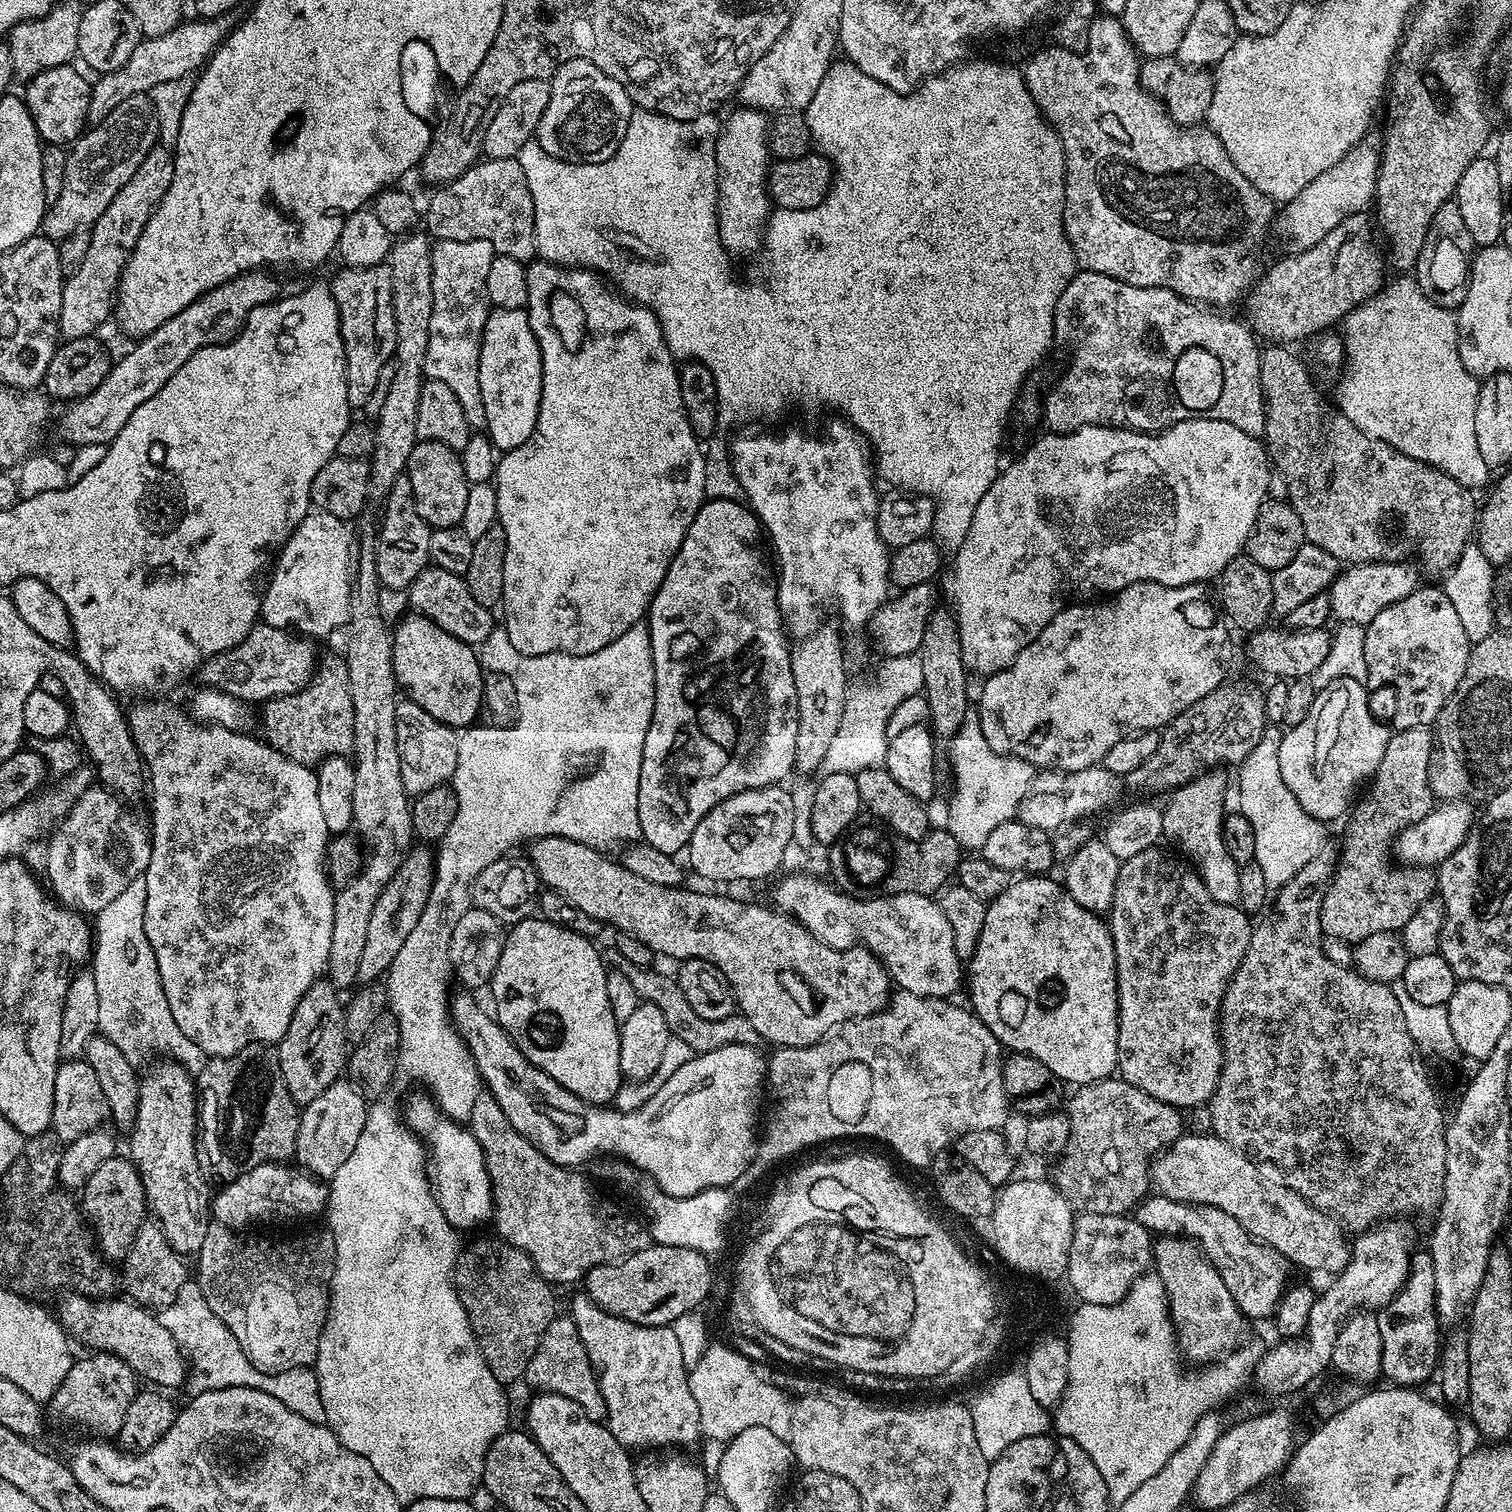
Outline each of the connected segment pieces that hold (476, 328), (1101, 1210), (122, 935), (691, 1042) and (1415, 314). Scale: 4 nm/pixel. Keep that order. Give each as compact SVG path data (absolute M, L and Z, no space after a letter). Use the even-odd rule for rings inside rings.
M436 240L432 244L434 306L430 310L430 342L426 342L424 374L429 380L443 382L452 391L472 430L486 429L486 406L482 406L482 390L478 386L478 362L490 311L486 274L490 274L493 255L490 242L485 240Z
M1111 1076L1105 1080L1098 1080L1094 1083L1079 1085L1073 1092L1072 1098L1066 1105L1066 1111L1071 1122L1071 1137L1068 1139L1066 1150L1055 1161L1054 1174L1052 1174L1052 1181L1063 1197L1069 1202L1071 1207L1077 1213L1090 1214L1114 1214L1115 1216L1125 1215L1132 1209L1137 1207L1137 1204L1149 1193L1151 1187L1151 1162L1159 1155L1159 1152L1171 1145L1177 1138L1183 1135L1184 1128L1182 1128L1183 1113L1168 1103L1159 1102L1157 1099L1151 1098L1150 1094L1140 1090L1136 1086L1123 1080L1118 1076Z
M143 876L134 878L134 882L130 882L118 898L114 898L114 902L95 913L90 971L94 974L94 986L98 986L98 1032L114 1042L114 1046L118 1046L128 1060L141 1062L151 1052L157 1052L157 1057L175 1060L188 1072L198 1074L204 1069L206 1057L198 1042L190 1042L190 1038L178 1030L178 1022L174 1022L174 1014L170 1014L170 1002L166 1002L166 994L162 990L158 962L154 958L154 950L150 950L150 938L146 938L145 914L146 882Z
M629 967L627 969L630 982L634 982L634 990L638 990L641 1001L659 1006L666 1017L669 1033L675 1039L686 1042L686 1046L690 1046L693 1053L709 1052L718 1050L722 1046L734 1046L735 1044L756 1046L761 1043L760 1035L753 1030L745 1016L737 1014L721 1020L702 1018L702 1014L694 1014L690 1002L686 1002L686 994L682 994L679 984L671 975L663 976L660 972L652 971L648 968Z
M1400 274L1395 278L1393 284L1392 281L1385 283L1376 295L1365 304L1359 304L1342 321L1345 357L1340 392L1344 396L1352 392L1352 400L1345 402L1342 415L1350 418L1354 426L1370 438L1378 438L1402 454L1442 470L1464 488L1477 490L1490 476L1490 469L1486 462L1482 462L1482 453L1478 451L1478 438L1474 435L1474 410L1478 410L1481 381L1468 375L1466 366L1462 366L1455 315L1441 315L1444 317L1440 320L1440 344L1420 344L1420 324L1435 322L1437 306L1411 275ZM1460 376L1464 379L1464 396L1460 396Z

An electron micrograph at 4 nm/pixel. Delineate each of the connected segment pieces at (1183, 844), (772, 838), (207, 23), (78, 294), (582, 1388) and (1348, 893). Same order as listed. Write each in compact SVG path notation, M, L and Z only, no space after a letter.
M1209 770L1203 776L1195 776L1188 784L1181 785L1167 797L1168 805L1163 805L1164 836L1172 839L1186 855L1191 867L1202 878L1206 890L1210 890L1210 898L1219 904L1239 905L1238 874L1240 865L1230 858L1226 850L1226 842L1222 838L1224 829L1224 791L1228 788L1228 780L1223 771Z
M784 786L751 788L726 798L702 822L686 849L687 867L704 880L760 880L784 860L793 843L794 802Z
M194 18L192 20L190 24L181 22L177 28L170 30L170 34L141 39L140 44L134 46L134 54L126 58L126 66L113 72L97 75L90 94L89 121L98 122L106 118L106 114L110 114L114 106L126 102L126 98L148 94L164 82L182 80L203 69L212 53L216 51L216 47L228 35L230 24L227 24L229 21L224 18Z
M157 146L146 154L142 166L134 170L134 178L114 194L114 202L102 210L102 218L98 218L90 229L90 246L86 250L86 258L78 271L71 273L64 281L62 290L62 306L60 307L60 318L58 321L58 332L64 340L73 340L83 336L93 335L99 324L104 324L114 312L114 301L120 287L120 276L124 273L126 262L132 256L136 248L138 238L142 238L142 230L150 218L150 214L160 205L166 190L170 190L170 178L174 178L174 166L172 165L173 153L163 146Z
M557 1315L556 1319L550 1322L550 1326L546 1326L546 1334L542 1334L538 1350L534 1350L534 1358L530 1358L524 1376L536 1387L537 1393L549 1392L562 1398L570 1398L570 1402L583 1410L586 1418L604 1420L606 1402L600 1393L597 1369L589 1362L582 1346L582 1338L578 1338L578 1330L567 1315Z
M1401 728L1389 735L1386 754L1382 754L1382 762L1376 775L1372 777L1363 795L1355 801L1347 817L1348 829L1344 832L1344 845L1341 843L1338 848L1336 873L1332 876L1330 886L1326 890L1326 898L1322 902L1320 931L1324 936L1342 938L1347 944L1355 946L1361 940L1370 938L1370 934L1399 933L1406 926L1406 922L1414 918L1414 910L1418 910L1422 902L1433 899L1436 877L1431 867L1392 868L1394 841L1400 831L1426 818L1426 814L1434 807L1432 787L1428 781L1428 773L1431 772L1433 763L1434 736L1428 728Z

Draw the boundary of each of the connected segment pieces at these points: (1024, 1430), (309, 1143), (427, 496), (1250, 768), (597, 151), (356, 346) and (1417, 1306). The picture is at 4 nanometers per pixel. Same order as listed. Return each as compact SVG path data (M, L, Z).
M1020 1370L1004 1372L997 1380L990 1381L973 1398L970 1411L974 1422L974 1438L978 1438L978 1450L982 1450L982 1458L989 1462L998 1459L1002 1450L1014 1446L1014 1442L1022 1442L1022 1438L1043 1436L1050 1428L1049 1411L1038 1406Z
M347 1078L335 1080L326 1086L318 1098L303 1105L296 1139L295 1163L317 1178L331 1178L338 1166L350 1158L354 1146L358 1146L358 1134L362 1134L362 1126L366 1126L369 1107L369 1101Z
M421 440L410 450L406 475L412 487L416 512L428 523L429 528L455 528L466 511L466 494L470 487L463 473L461 453L442 442Z
M1276 726L1265 727L1264 733L1258 738L1258 744L1239 764L1240 772L1240 804L1238 810L1254 826L1254 862L1262 866L1262 875L1266 877L1269 889L1278 890L1322 846L1326 843L1324 836L1325 821L1316 820L1298 803L1298 798L1290 794L1290 786L1282 782L1282 769L1278 767L1278 746L1280 745L1281 729Z
M589 60L566 62L550 83L550 102L546 102L546 114L542 114L535 135L542 150L571 164L606 162L618 150L634 111L624 87Z
M387 263L375 264L369 268L341 267L341 272L330 280L332 297L340 315L340 333L344 343L344 365L346 366L346 394L351 407L363 409L378 378L382 366L388 359L386 354L396 355L396 332L388 332L392 305L392 270Z
M1417 1251L1406 1282L1393 1300L1379 1309L1378 1328L1382 1336L1382 1376L1396 1386L1416 1388L1424 1386L1437 1375L1440 1358L1442 1325L1436 1315L1436 1291L1434 1290L1434 1262L1432 1253Z

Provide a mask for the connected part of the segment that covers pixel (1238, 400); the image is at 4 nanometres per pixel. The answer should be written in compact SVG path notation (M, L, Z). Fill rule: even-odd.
M1077 271L1073 279L1062 290L1058 298L1057 305L1054 306L1053 330L1055 339L1072 347L1072 357L1068 360L1068 365L1064 368L1064 373L1052 384L1052 389L1042 396L1042 416L1044 412L1044 424L1049 433L1063 434L1073 432L1079 428L1085 428L1087 424L1102 426L1103 428L1127 428L1130 432L1163 432L1164 429L1177 424L1183 420L1193 420L1194 418L1210 418L1211 420L1221 420L1230 422L1230 426L1238 426L1238 430L1246 430L1246 434L1257 438L1264 434L1264 391L1260 381L1260 354L1257 337L1247 323L1239 324L1236 320L1231 320L1228 316L1219 316L1219 311L1209 310L1191 300L1185 300L1174 290L1169 288L1143 288L1142 286L1130 286L1118 278L1110 278L1106 274L1097 272ZM1208 356L1220 367L1220 389L1216 392L1216 397L1208 404Z

